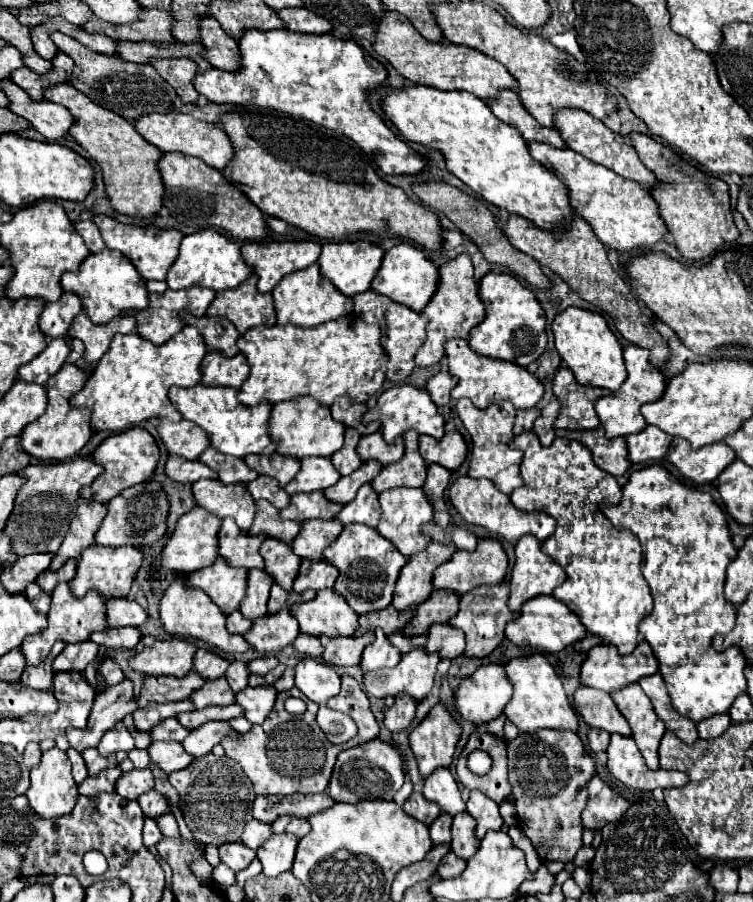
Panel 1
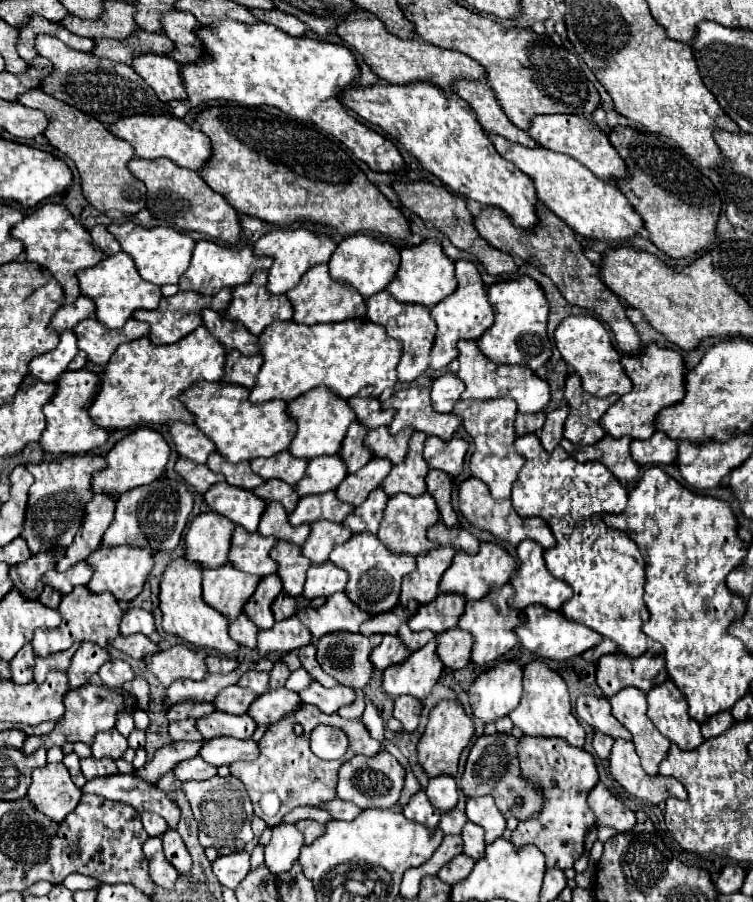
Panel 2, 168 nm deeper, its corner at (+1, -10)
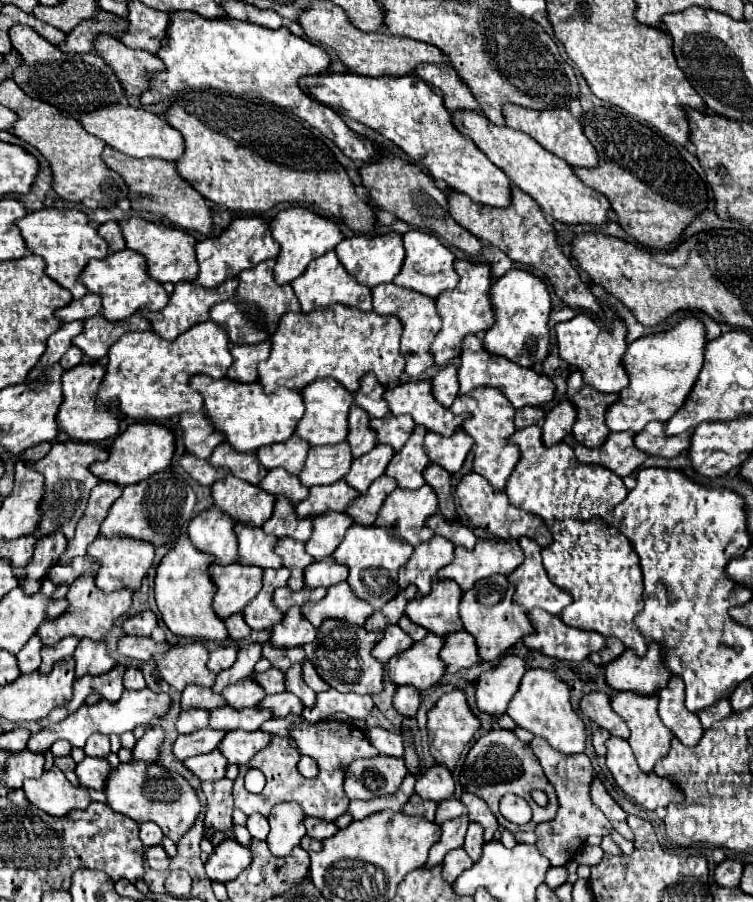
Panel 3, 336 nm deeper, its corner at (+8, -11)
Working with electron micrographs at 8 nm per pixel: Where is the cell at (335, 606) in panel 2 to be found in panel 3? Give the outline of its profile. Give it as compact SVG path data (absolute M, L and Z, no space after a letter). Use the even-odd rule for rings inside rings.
M347 582L335 584L329 588L327 596L319 602L307 602L301 606L303 608L303 616L315 624L315 628L321 626L323 620L327 618L337 618L337 620L345 620L349 624L359 624L363 626L365 620L375 612L371 608L371 604L359 600Z

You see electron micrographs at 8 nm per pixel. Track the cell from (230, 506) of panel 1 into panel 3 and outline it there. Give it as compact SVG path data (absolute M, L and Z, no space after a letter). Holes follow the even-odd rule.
M233 474L223 476L213 486L213 498L215 506L231 514L237 522L247 520L247 524L255 526L263 526L271 518L275 506L275 496Z

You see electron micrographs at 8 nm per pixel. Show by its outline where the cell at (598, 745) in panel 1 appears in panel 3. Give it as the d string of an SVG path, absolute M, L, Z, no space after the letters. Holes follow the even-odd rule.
M597 728L595 732L593 732L593 746L595 746L595 752L599 754L599 756L605 756L605 742L609 740L609 732L605 730L605 728Z

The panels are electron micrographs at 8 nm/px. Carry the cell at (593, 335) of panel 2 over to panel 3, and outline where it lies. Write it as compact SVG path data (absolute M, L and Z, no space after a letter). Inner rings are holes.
M577 314L575 318L561 322L555 326L557 332L557 344L559 344L559 356L573 368L579 368L583 372L583 380L587 380L589 386L593 386L599 392L605 394L617 394L629 384L629 376L623 368L623 354L627 350L625 332L627 326L621 320L613 322L611 330L601 330L591 316Z

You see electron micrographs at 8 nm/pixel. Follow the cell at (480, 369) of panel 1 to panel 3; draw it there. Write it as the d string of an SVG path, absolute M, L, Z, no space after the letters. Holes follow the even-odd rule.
M475 334L467 336L463 340L463 354L461 354L461 366L459 366L459 384L461 384L461 394L467 394L471 390L475 390L477 386L493 386L499 388L515 408L523 408L523 406L535 406L541 408L547 402L553 400L555 396L555 384L549 376L541 376L531 368L523 368L507 358L495 356L491 352L485 350L483 340Z

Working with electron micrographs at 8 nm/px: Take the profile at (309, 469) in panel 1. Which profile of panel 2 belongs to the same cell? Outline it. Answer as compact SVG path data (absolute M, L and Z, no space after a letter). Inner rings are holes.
M326 455L326 459L312 459L306 475L294 485L300 497L334 491L346 477L346 467L338 455Z

